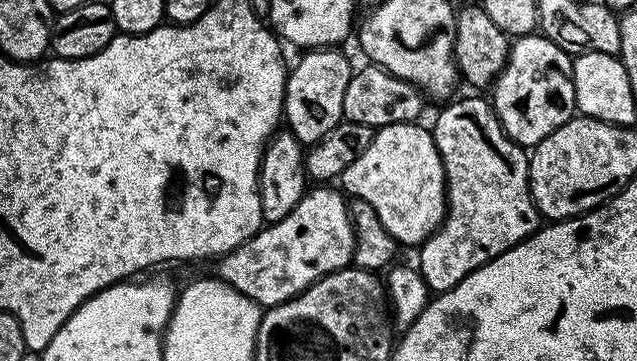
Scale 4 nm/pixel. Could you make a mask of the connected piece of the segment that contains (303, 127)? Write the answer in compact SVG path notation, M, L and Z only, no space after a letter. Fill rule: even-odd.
M336 47L315 48L304 53L305 56L297 65L288 69L285 77L285 110L283 113L284 123L288 131L295 134L295 138L303 146L317 144L328 134L335 125L343 119L343 90L347 90L347 82L351 82L355 71L354 65L349 65L349 60L343 53L337 52Z

